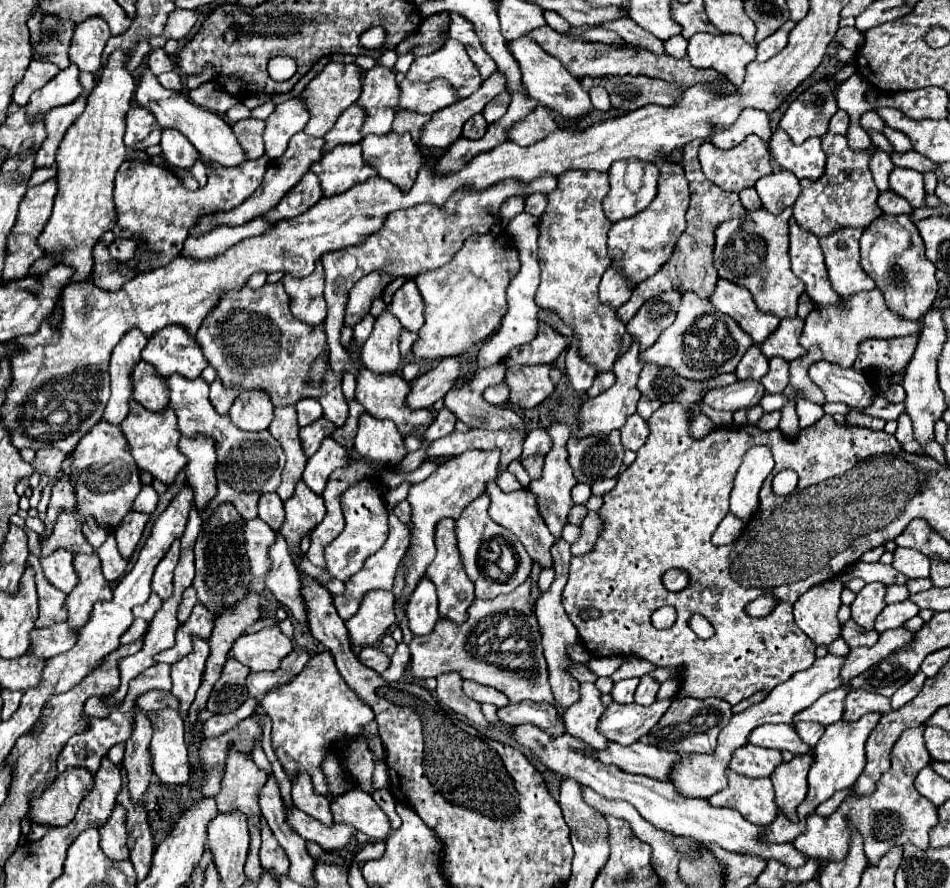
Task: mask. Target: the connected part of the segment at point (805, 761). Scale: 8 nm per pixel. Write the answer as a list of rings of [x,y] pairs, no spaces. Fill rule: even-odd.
[[[813,754],[795,756],[791,762],[783,762],[771,774],[771,782],[775,788],[775,804],[779,812],[797,822],[797,806],[803,802],[807,794],[807,772],[813,764]]]

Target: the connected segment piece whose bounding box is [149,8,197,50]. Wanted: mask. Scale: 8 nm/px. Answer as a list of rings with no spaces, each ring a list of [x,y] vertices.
[[[175,8],[173,14],[169,14],[167,18],[167,24],[165,24],[165,30],[159,34],[159,36],[153,36],[149,38],[149,44],[153,50],[157,48],[163,48],[167,40],[181,40],[185,38],[191,28],[195,26],[197,22],[197,12],[195,10],[181,10],[181,8]]]

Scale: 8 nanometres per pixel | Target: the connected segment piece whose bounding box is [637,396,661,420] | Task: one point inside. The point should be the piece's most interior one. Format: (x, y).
(646, 407)

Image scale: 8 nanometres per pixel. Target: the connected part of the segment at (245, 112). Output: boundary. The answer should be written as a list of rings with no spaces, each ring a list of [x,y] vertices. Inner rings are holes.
[[[235,104],[227,114],[225,114],[225,118],[229,120],[229,124],[235,124],[235,122],[239,122],[239,120],[243,120],[243,118],[249,118],[251,116],[251,110],[245,106],[245,104]]]

